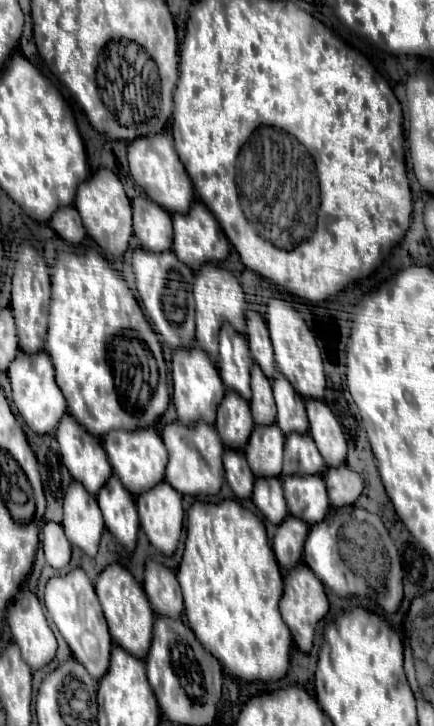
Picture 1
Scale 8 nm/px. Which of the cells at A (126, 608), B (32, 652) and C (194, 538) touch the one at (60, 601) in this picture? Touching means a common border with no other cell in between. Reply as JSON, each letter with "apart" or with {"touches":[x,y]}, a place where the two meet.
{"A":{"touches":[102,612]},"B":{"touches":[46,614]},"C":"apart"}

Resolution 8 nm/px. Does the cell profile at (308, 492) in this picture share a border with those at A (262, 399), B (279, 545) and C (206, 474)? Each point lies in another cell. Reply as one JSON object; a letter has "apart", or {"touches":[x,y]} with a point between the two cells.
{"A":"apart","B":{"touches":[299,519]},"C":"apart"}

